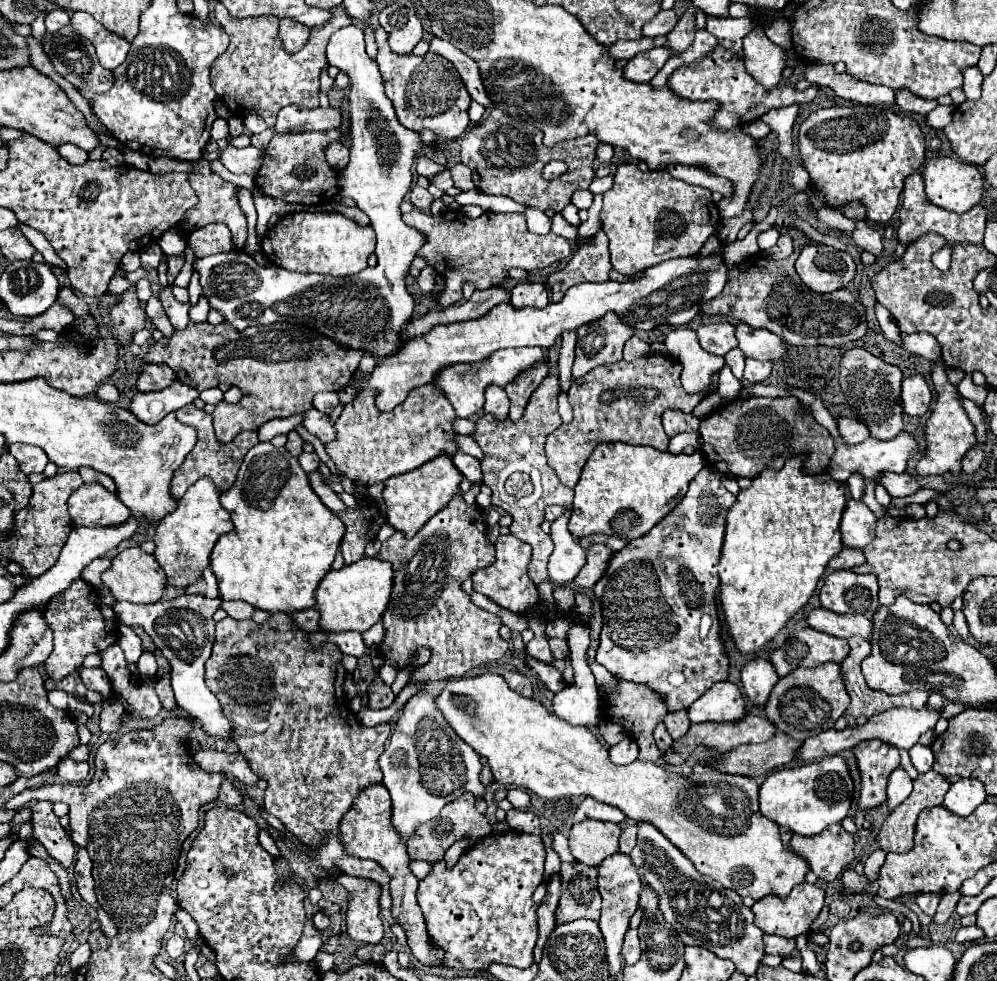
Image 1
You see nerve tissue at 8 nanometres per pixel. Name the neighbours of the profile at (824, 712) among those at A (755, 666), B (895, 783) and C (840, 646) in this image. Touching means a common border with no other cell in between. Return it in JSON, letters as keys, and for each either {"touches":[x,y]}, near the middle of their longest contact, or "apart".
{"A":{"touches":[770,692]},"B":"apart","C":{"touches":[810,667]}}

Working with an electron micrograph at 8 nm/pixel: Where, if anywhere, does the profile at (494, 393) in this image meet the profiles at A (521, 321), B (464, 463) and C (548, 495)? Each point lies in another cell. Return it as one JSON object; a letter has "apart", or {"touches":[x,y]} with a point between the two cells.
{"A":"apart","B":"apart","C":{"touches":[495,416]}}

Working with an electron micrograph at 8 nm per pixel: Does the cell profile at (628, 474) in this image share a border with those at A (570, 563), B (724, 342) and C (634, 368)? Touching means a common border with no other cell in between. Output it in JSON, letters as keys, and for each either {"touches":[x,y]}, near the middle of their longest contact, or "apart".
{"A":{"touches":[568,523]},"B":"apart","C":{"touches":[616,442]}}

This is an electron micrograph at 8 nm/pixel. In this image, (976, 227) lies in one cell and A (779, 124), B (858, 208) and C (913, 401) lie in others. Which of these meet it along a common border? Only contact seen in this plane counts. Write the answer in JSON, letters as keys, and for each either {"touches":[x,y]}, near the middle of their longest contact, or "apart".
{"A":"apart","B":"apart","C":"apart"}

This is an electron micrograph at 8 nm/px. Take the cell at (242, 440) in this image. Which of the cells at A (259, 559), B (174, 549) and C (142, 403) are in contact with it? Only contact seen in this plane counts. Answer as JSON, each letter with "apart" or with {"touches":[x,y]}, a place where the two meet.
{"A":{"touches":[240,467]},"B":{"touches":[201,478]},"C":{"touches":[184,406]}}

